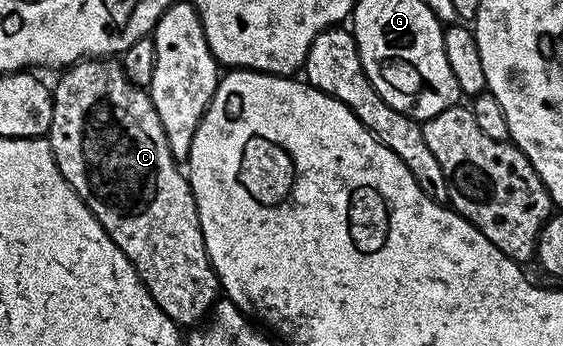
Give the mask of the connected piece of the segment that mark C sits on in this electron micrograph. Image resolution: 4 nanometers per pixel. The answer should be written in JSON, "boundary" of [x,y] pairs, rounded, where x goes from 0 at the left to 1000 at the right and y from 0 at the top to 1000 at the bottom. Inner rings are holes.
{"boundary":[[[202,165],[149,171],[105,217],[110,220],[103,243],[92,251],[96,289],[85,399],[114,523],[156,592],[185,673],[206,697],[213,731],[234,754],[249,812],[256,812],[263,847],[270,847],[270,870],[284,882],[288,902],[323,951],[357,936],[391,861],[391,821],[362,708],[345,549],[325,486],[323,494],[316,486],[318,462],[298,419],[291,361],[284,361],[284,327],[270,303],[265,260],[242,249]]]}

